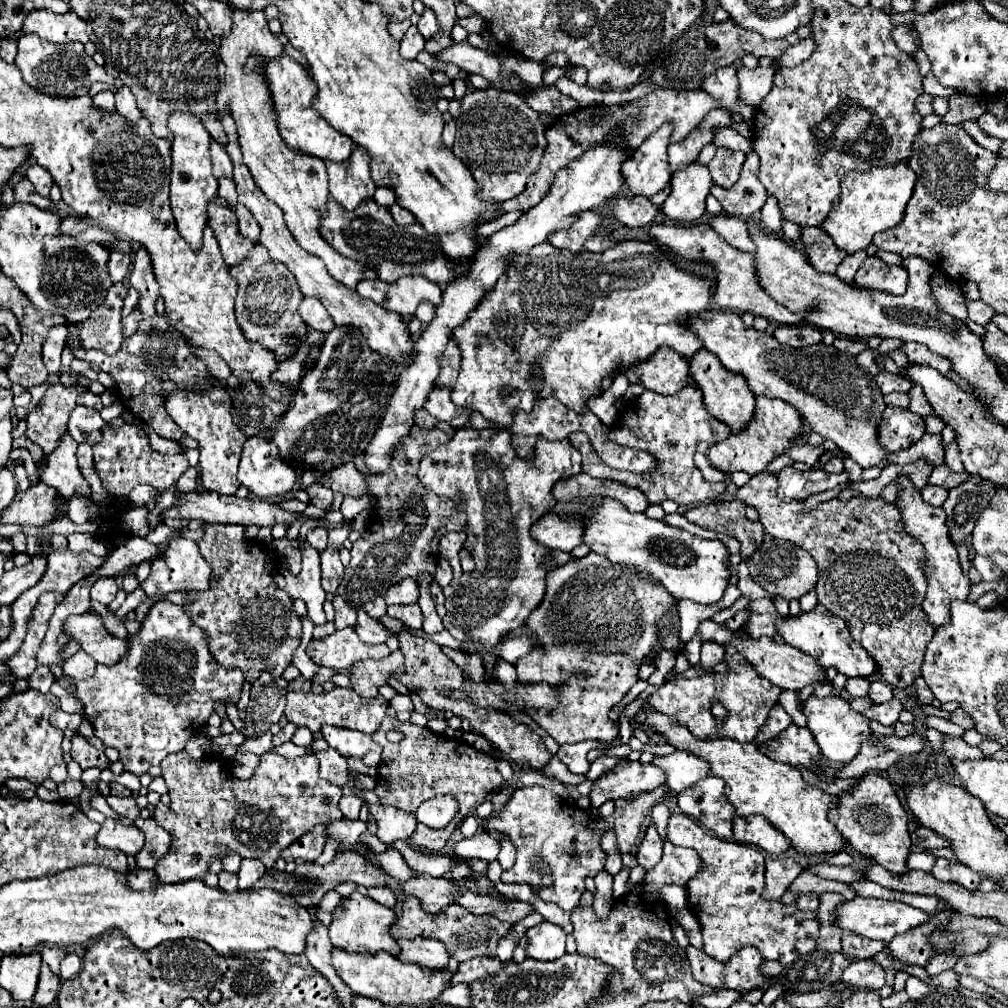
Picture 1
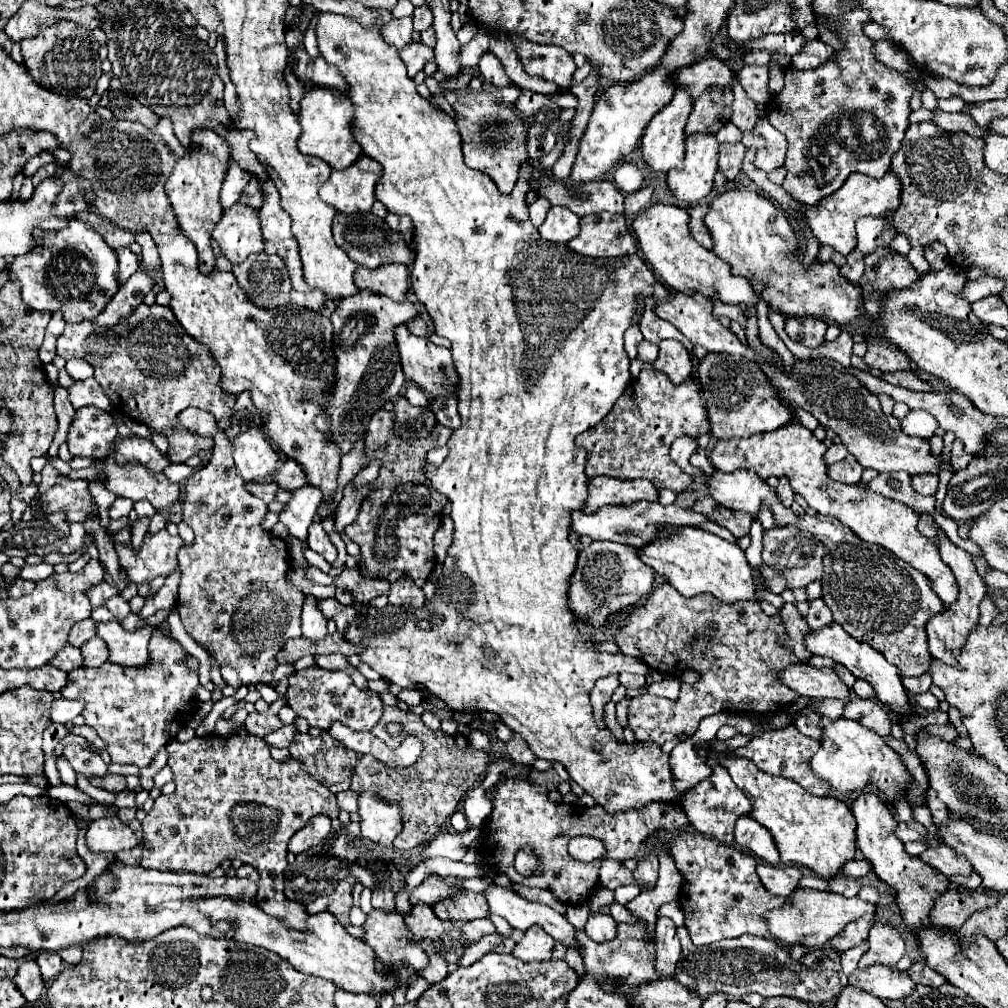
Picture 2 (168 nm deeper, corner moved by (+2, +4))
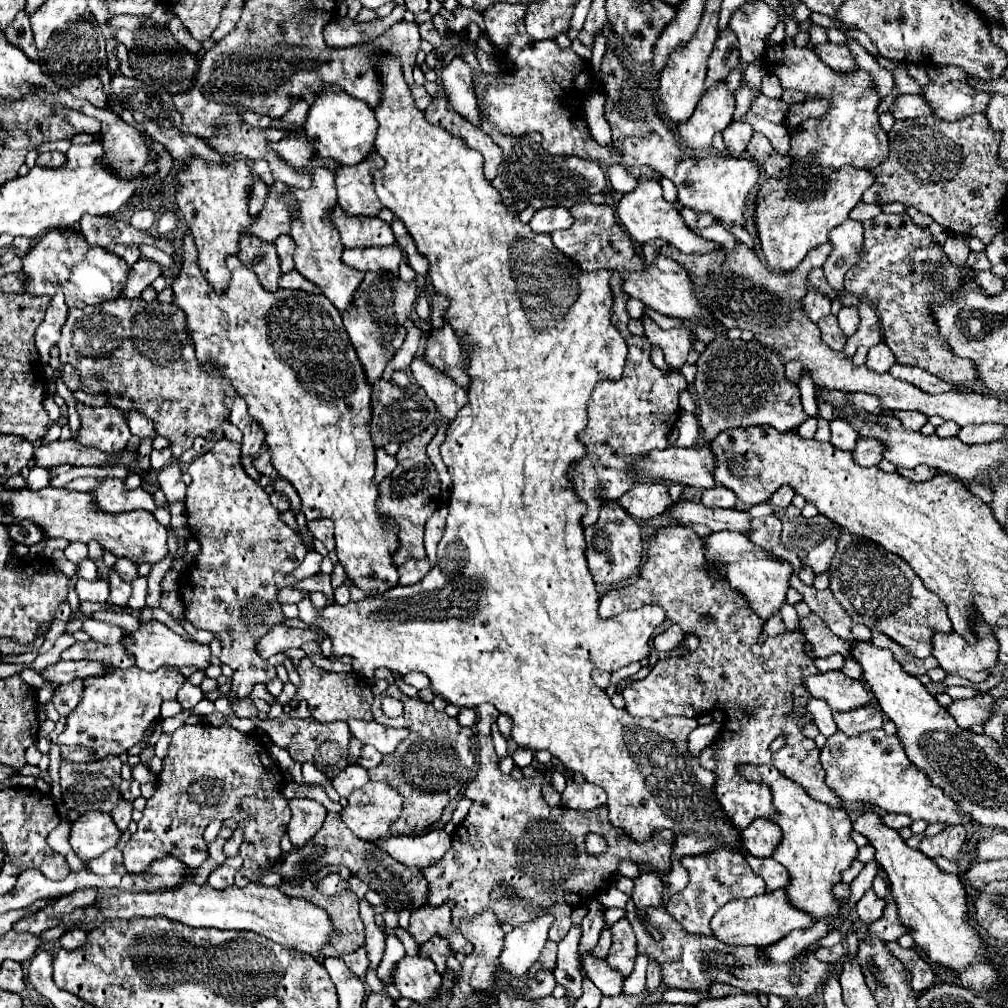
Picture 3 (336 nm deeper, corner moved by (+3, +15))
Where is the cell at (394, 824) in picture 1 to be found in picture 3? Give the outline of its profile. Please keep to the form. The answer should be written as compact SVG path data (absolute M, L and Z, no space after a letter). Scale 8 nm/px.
M367 782L363 788L351 792L347 796L347 802L349 804L339 812L341 820L355 836L363 840L379 840L381 836L389 836L389 826L401 814L401 794L393 792L383 782Z

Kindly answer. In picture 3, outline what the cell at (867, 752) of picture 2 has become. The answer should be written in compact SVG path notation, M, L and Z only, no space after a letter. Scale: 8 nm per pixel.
M881 728L849 738L843 732L827 738L821 750L821 764L827 774L825 784L835 790L841 800L851 804L869 804L873 810L905 814L911 820L925 820L927 824L941 822L947 826L969 824L971 818L961 814L957 802L939 786L933 786L929 776L919 770L905 754L897 736L887 736Z

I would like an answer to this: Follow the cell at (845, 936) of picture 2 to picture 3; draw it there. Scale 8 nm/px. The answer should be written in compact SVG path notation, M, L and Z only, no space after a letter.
M873 890L865 892L865 896L857 902L857 914L865 924L871 924L877 918L881 918L883 916L883 908L885 908L885 900L879 898Z

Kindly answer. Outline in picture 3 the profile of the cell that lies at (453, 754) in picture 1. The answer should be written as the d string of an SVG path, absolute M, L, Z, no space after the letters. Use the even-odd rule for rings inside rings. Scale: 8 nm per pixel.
M389 684L387 690L379 696L375 696L373 702L373 718L385 726L397 726L397 728L409 728L411 734L399 744L395 754L383 756L381 764L373 770L369 770L371 780L385 782L393 790L401 792L403 796L403 812L393 822L391 834L413 834L415 830L425 830L431 824L435 824L445 806L455 800L457 796L463 796L463 790L473 774L473 764L477 760L477 736L471 728L459 726L459 722L445 712L437 712L429 702L423 702L419 696L409 698L401 694L401 690L395 684ZM391 696L403 702L403 716L399 718L387 718L381 710L381 698Z

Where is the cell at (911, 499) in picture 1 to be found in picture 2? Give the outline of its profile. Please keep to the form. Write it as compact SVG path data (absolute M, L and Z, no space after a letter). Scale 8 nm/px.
M922 513L922 515L920 515L918 531L920 531L924 537L928 537L928 539L938 547L942 561L952 569L952 573L954 573L954 577L956 577L956 581L958 581L958 599L956 599L956 603L952 603L952 607L946 605L944 611L936 613L936 615L930 617L928 623L926 623L926 633L928 633L928 643L930 643L930 653L932 653L932 657L942 659L942 661L954 665L954 657L950 655L950 649L962 647L962 643L966 641L966 635L970 633L970 629L976 627L978 615L980 615L978 605L980 605L980 601L984 599L988 587L986 587L986 583L982 581L982 577L976 573L976 567L974 567L974 563L972 563L970 553L966 553L964 549L956 547L956 545L946 537L946 533L942 531L942 527L936 523L936 519L934 519L930 513Z

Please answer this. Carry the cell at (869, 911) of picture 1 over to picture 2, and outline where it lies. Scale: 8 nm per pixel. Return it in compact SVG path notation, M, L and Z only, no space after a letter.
M798 889L790 897L792 897L792 905L766 913L770 931L778 939L790 945L800 943L806 947L820 947L834 935L842 933L844 927L854 919L862 915L878 915L878 907L874 903L862 901L858 897L844 897L838 893L826 893L826 891L814 891L814 889Z

